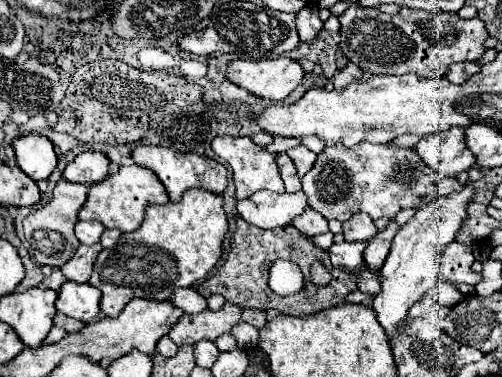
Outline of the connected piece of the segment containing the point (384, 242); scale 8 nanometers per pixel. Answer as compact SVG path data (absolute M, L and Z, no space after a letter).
M390 221L386 229L378 231L376 237L372 237L368 241L368 247L364 249L364 261L372 271L376 271L376 269L380 269L380 265L384 265L384 257L388 255L388 245L392 243L392 237L396 233L398 233L398 225L394 221Z

